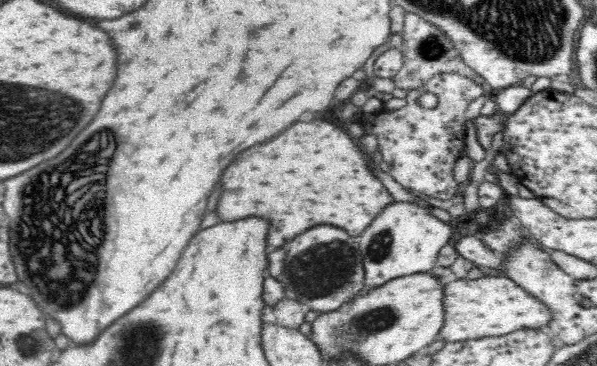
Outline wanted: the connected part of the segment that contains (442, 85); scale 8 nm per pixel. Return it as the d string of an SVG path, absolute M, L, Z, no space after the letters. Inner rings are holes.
M436 74L421 86L419 89L411 90L409 99L406 105L397 110L381 110L378 113L373 113L370 116L362 115L358 120L348 120L346 126L350 126L352 122L364 126L364 130L368 134L374 134L378 140L378 150L384 156L384 160L392 166L392 174L394 180L399 182L404 189L414 190L428 197L433 197L440 200L450 200L456 196L458 186L454 180L452 170L456 160L465 154L464 134L466 134L465 126L466 120L464 114L468 104L472 100L476 100L479 96L486 95L481 85L476 84L472 79L460 76L459 74ZM423 92L432 92L438 98L437 107L433 109L426 109L418 104L418 97Z

